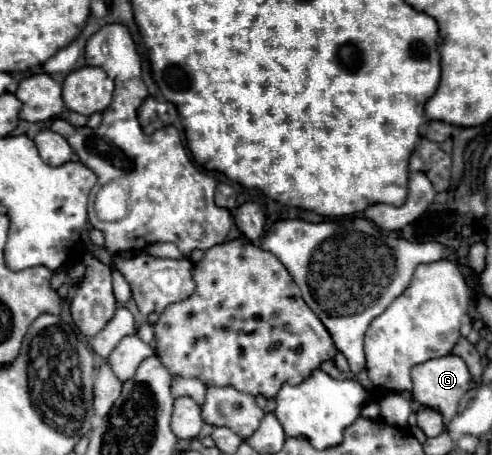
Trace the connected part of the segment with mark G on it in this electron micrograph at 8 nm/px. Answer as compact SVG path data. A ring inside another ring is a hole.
M448 354L448 356L442 356L442 358L434 358L434 360L428 360L424 364L414 366L414 370L412 370L412 382L414 382L412 398L416 402L420 402L422 406L440 412L442 418L444 418L446 428L452 422L452 418L456 416L456 412L458 412L458 404L460 404L462 396L472 386L472 378L468 374L466 362L462 362L462 358L458 358L454 354Z

